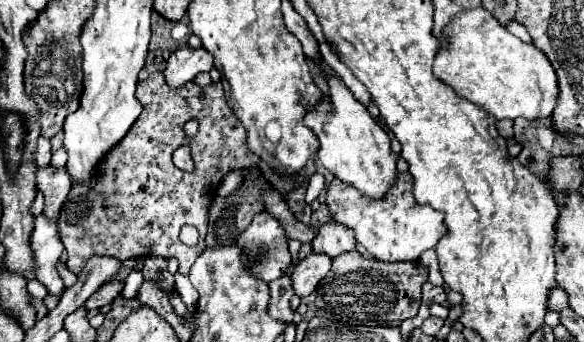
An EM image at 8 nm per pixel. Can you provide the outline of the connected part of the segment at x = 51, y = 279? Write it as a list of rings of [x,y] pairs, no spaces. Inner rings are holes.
[[[43,213],[35,217],[31,247],[37,263],[37,281],[41,281],[51,295],[61,293],[65,285],[55,269],[55,263],[63,251],[63,243],[59,241],[59,235],[57,235],[57,223],[43,217]]]

